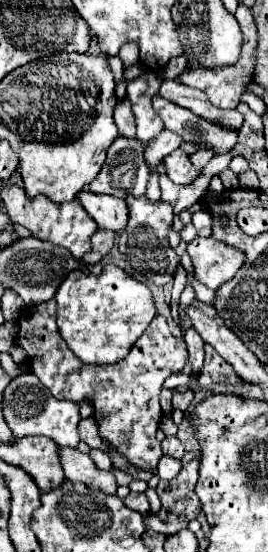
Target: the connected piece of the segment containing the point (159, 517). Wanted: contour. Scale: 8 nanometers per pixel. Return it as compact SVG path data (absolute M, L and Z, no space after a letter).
M192 459L174 479L158 483L156 493L162 501L162 507L158 513L148 513L144 517L146 529L172 535L184 529L188 521L196 519L200 509L200 499L194 493L198 481L198 467L200 459Z

